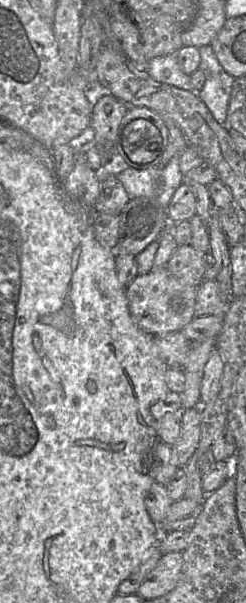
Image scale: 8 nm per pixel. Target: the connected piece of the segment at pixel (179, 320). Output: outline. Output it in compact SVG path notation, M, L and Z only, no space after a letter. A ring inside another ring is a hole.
M166 267L137 275L126 290L128 308L134 324L151 336L181 331L194 318L196 293L197 287L181 282Z

